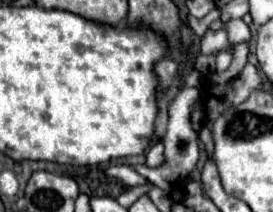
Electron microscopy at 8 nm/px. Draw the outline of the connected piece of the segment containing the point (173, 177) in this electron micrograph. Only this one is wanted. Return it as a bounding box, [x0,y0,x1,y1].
[134,86,200,190]

